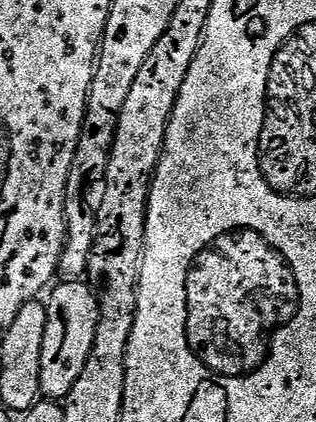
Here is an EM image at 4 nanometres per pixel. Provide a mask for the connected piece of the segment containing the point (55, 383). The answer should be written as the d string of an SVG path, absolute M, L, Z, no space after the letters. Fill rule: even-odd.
M66 280L61 283L63 286L55 285L48 294L50 302L45 303L48 328L44 336L40 382L42 384L42 394L50 400L64 400L68 397L76 384L76 380L80 380L96 344L98 325L102 322L102 307L99 295L97 293L93 294L84 283L85 281L82 280Z

